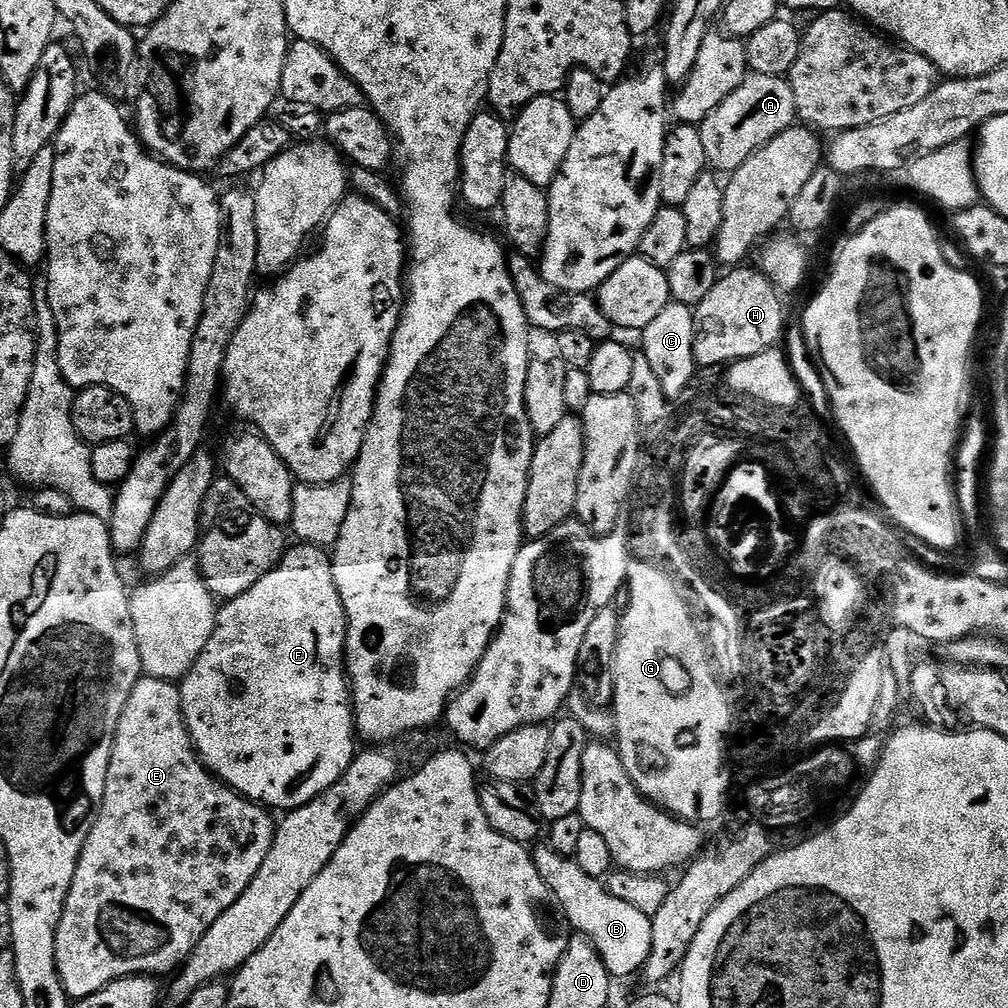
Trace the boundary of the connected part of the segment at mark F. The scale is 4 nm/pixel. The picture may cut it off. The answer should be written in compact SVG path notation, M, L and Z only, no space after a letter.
M303 542L295 546L297 548L289 547L276 568L266 573L253 588L246 590L246 594L235 596L217 611L216 625L210 642L206 642L202 654L178 684L180 708L184 711L184 721L196 746L196 755L203 760L212 775L217 776L224 784L230 785L239 796L253 800L256 804L263 804L269 810L291 810L306 806L306 802L330 790L330 786L334 786L334 782L338 782L338 778L346 774L353 758L358 755L356 714L352 711L352 690L348 670L344 666L348 619L342 606L342 598L338 594L338 586L334 582L332 562L325 549Z

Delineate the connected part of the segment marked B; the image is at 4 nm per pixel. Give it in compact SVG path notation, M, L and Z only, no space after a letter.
M551 846L537 847L532 852L532 860L536 863L538 874L542 874L544 881L548 883L548 889L551 890L552 896L560 909L564 912L564 919L579 935L589 936L598 950L602 954L602 960L606 962L606 970L613 978L629 978L641 971L644 963L648 961L650 946L652 945L652 917L645 909L639 909L632 906L629 902L624 902L616 898L614 894L608 891L603 879L586 874L582 866L578 866L576 859L570 856L564 856L556 852Z

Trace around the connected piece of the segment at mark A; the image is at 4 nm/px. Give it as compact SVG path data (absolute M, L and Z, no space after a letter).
M752 72L741 82L738 90L734 90L734 94L730 94L730 98L726 98L726 102L722 102L722 106L718 106L718 110L710 113L698 127L709 165L717 173L731 174L746 162L746 158L793 127L797 120L794 90L790 90L787 79Z

